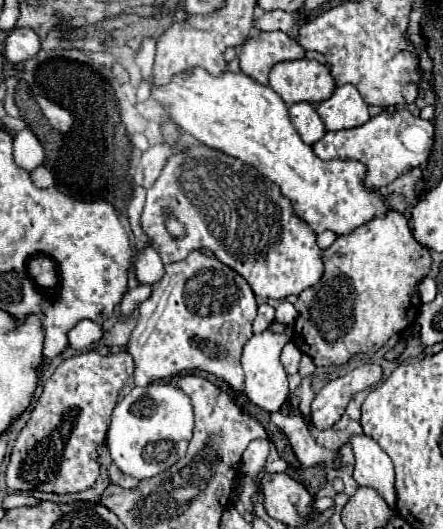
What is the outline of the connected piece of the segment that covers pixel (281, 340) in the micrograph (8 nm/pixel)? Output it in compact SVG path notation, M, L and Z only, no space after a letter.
M263 331L261 335L253 335L247 345L243 347L243 355L241 355L241 367L245 371L245 395L249 397L249 401L253 401L257 407L267 409L269 413L279 411L279 407L285 403L289 387L287 387L287 373L283 371L281 363L279 363L279 353L281 347L291 340L290 334L277 334L271 331Z

